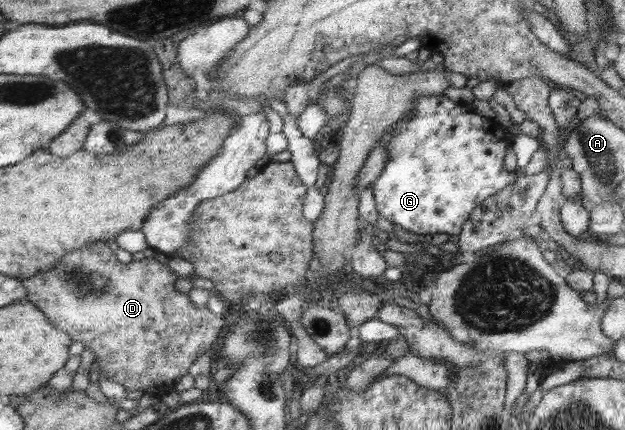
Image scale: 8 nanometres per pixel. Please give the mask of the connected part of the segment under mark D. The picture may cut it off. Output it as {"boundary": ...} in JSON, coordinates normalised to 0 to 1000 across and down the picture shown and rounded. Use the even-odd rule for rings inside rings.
{"boundary":[[[157,560],[102,591],[96,609],[77,628],[34,649],[34,656],[37,674],[42,674],[40,695],[61,714],[83,758],[102,767],[115,793],[130,795],[133,809],[147,819],[158,874],[189,888],[202,907],[224,907],[259,923],[301,867],[314,833],[339,809],[339,795],[363,753],[362,737],[346,735],[330,714],[314,716],[299,684],[282,679],[278,656],[285,647],[266,612],[256,612],[246,598],[192,612],[168,563]]]}

